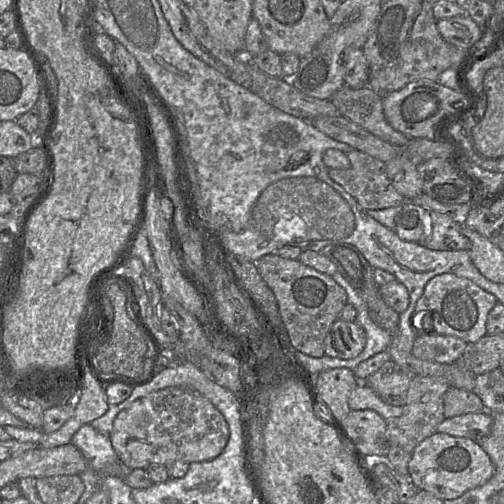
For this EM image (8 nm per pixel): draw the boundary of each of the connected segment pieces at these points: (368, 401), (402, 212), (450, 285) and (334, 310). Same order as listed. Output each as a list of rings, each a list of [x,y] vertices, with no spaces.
[[[360,384],[352,390],[348,398],[351,410],[373,410],[386,421],[400,417],[403,414],[403,406],[393,406],[384,402],[377,393],[366,384]]]
[[[410,200],[399,206],[394,232],[403,240],[423,243],[432,232],[430,213]]]
[[[444,273],[431,278],[425,285],[411,316],[411,324],[420,335],[455,336],[466,343],[475,343],[487,334],[486,323],[497,299],[471,280]]]
[[[272,253],[260,258],[256,265],[277,300],[290,339],[291,350],[300,351],[314,358],[324,356],[324,339],[343,307],[348,303],[345,290],[332,276],[304,265],[298,259],[282,258]]]

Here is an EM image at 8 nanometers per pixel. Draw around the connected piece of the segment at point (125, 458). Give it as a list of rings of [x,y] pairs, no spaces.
[[[168,387],[137,399],[116,416],[109,435],[119,460],[129,470],[150,465],[209,461],[219,456],[229,439],[229,427],[216,407],[199,393]]]

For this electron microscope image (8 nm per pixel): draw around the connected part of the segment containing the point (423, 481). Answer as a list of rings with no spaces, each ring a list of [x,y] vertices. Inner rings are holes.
[[[435,432],[420,442],[408,463],[409,478],[419,490],[425,490],[441,500],[453,500],[465,492],[485,484],[495,467],[480,444],[469,438]]]

